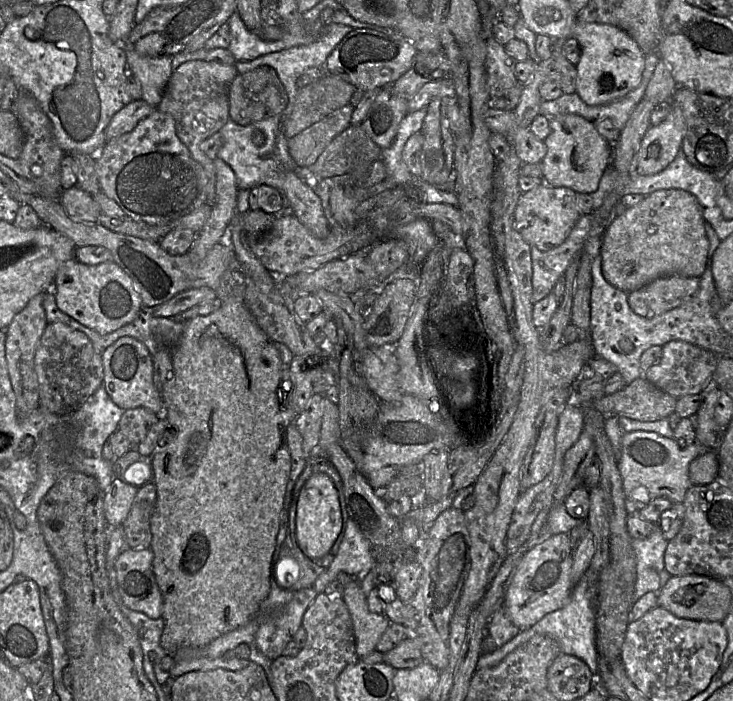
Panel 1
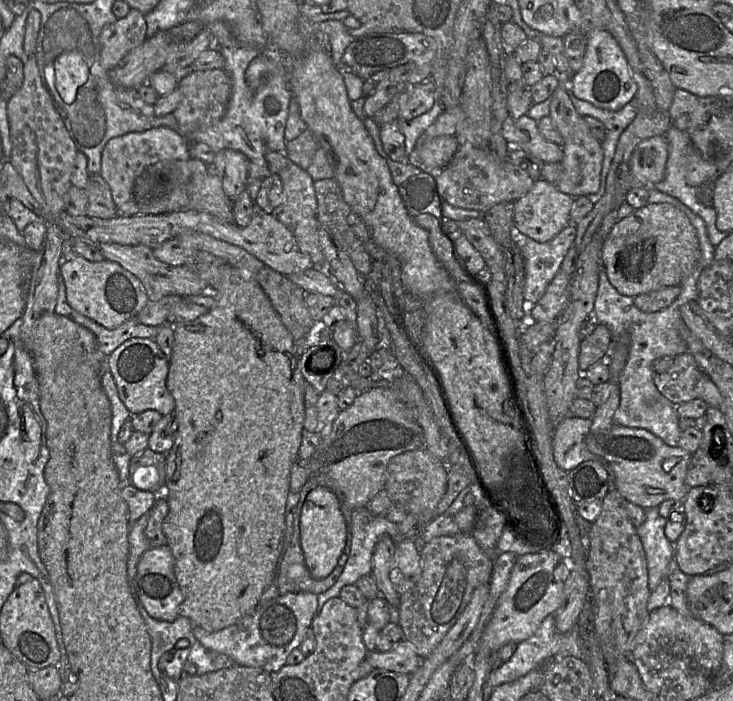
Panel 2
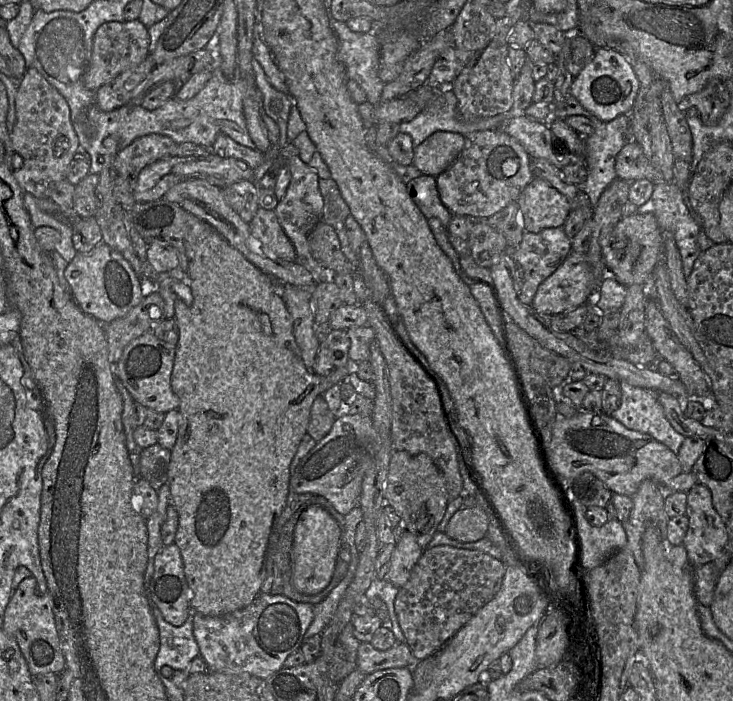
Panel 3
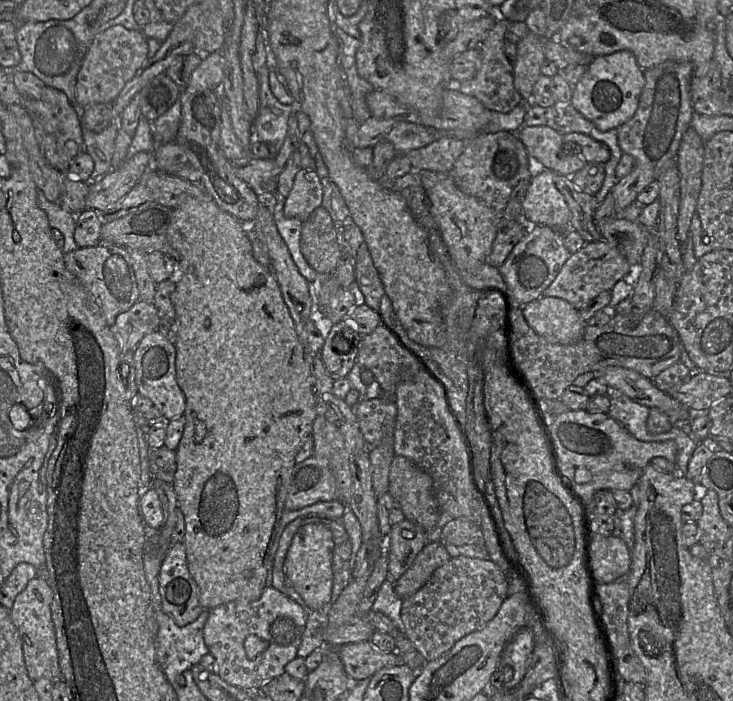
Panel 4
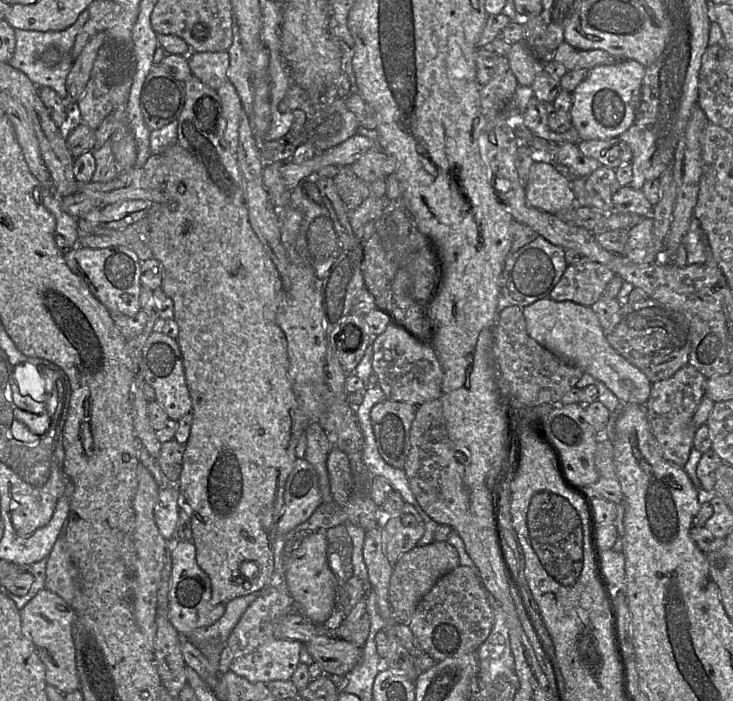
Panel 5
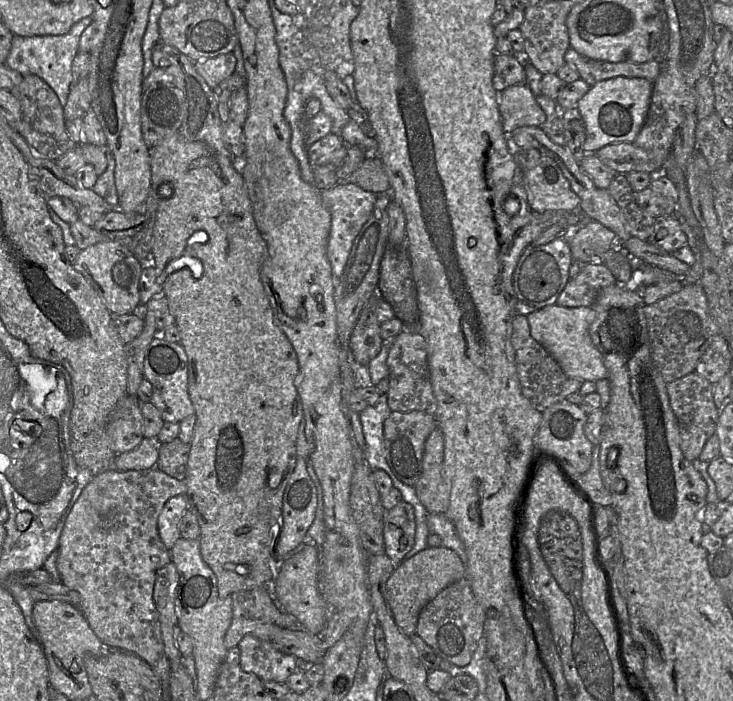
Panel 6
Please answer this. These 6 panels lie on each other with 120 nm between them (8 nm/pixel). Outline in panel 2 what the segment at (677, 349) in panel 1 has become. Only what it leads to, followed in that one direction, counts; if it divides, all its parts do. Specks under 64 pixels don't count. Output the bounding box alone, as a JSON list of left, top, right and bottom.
[654,351,702,405]

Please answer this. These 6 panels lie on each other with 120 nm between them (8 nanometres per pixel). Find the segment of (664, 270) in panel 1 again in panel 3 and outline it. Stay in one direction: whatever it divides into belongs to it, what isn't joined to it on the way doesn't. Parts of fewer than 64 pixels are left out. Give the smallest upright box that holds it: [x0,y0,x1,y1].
[602,213,663,285]

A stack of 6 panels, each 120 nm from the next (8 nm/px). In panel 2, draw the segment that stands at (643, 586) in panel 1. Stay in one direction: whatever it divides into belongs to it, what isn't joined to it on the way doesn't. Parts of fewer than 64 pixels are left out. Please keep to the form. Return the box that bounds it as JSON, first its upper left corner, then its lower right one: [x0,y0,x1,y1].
[636,507,674,591]

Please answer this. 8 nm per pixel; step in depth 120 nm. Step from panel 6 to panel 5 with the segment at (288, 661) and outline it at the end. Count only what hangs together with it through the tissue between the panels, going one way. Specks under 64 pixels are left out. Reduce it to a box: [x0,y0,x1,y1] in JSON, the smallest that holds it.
[225,585,304,684]

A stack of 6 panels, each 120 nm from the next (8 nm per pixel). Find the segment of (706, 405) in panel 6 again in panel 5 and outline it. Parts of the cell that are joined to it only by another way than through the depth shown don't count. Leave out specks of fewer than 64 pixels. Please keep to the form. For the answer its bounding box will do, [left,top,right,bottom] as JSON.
[645,365,707,467]

